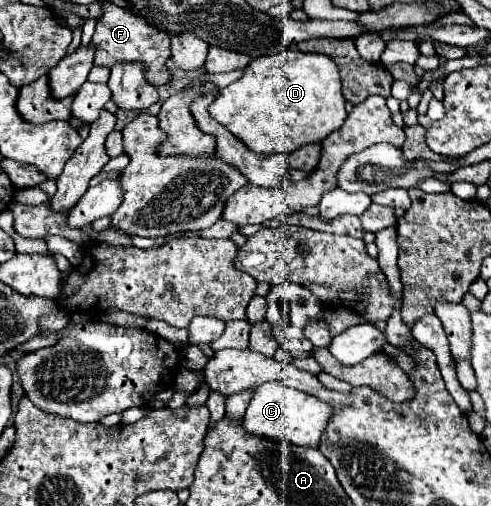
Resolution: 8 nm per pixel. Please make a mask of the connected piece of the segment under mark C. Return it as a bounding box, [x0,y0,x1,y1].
[244,382,338,448]

